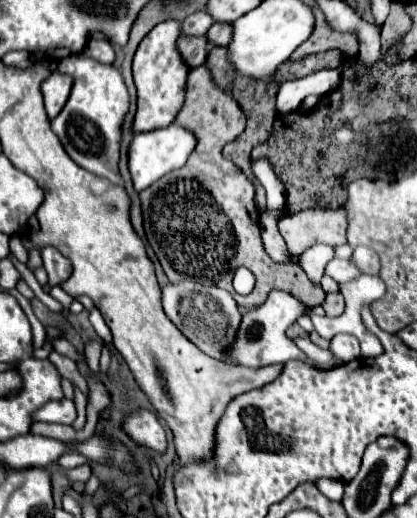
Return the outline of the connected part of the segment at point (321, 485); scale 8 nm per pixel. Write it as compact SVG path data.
M320 479L316 483L316 487L330 499L340 501L342 499L342 491L344 491L344 483L342 481L332 481L332 479Z

